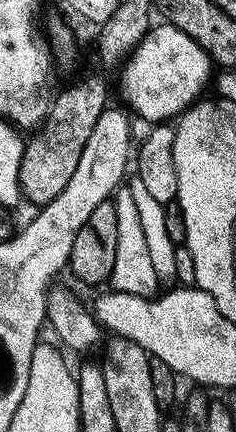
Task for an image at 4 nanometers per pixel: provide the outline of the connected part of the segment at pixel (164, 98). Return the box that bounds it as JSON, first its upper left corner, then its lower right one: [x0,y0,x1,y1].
[120,23,215,122]

